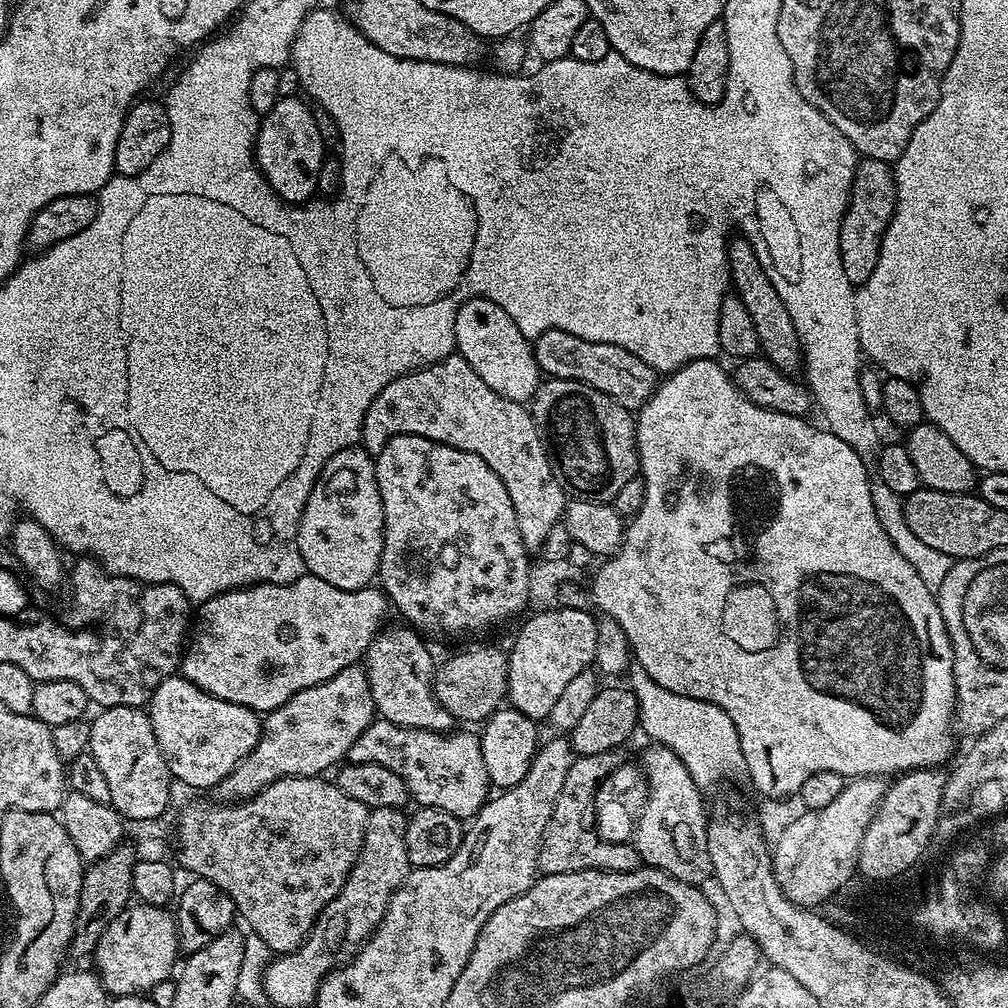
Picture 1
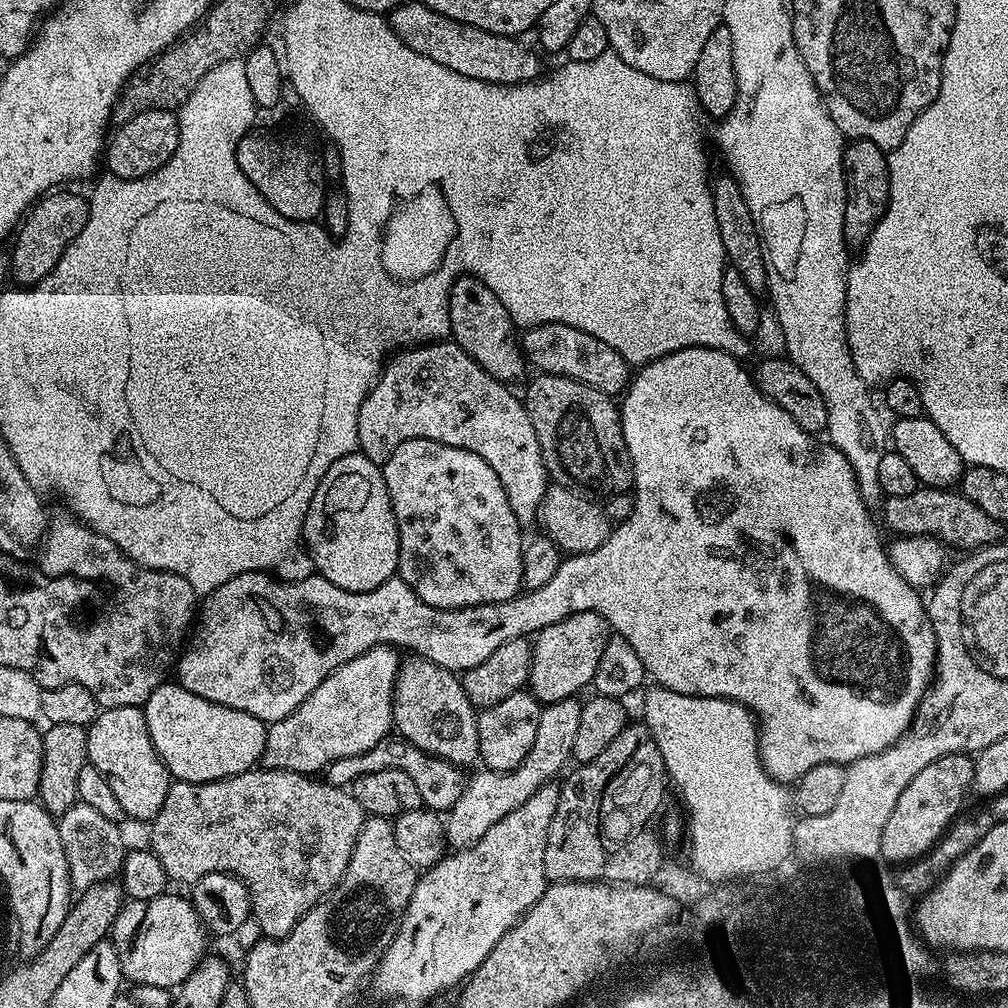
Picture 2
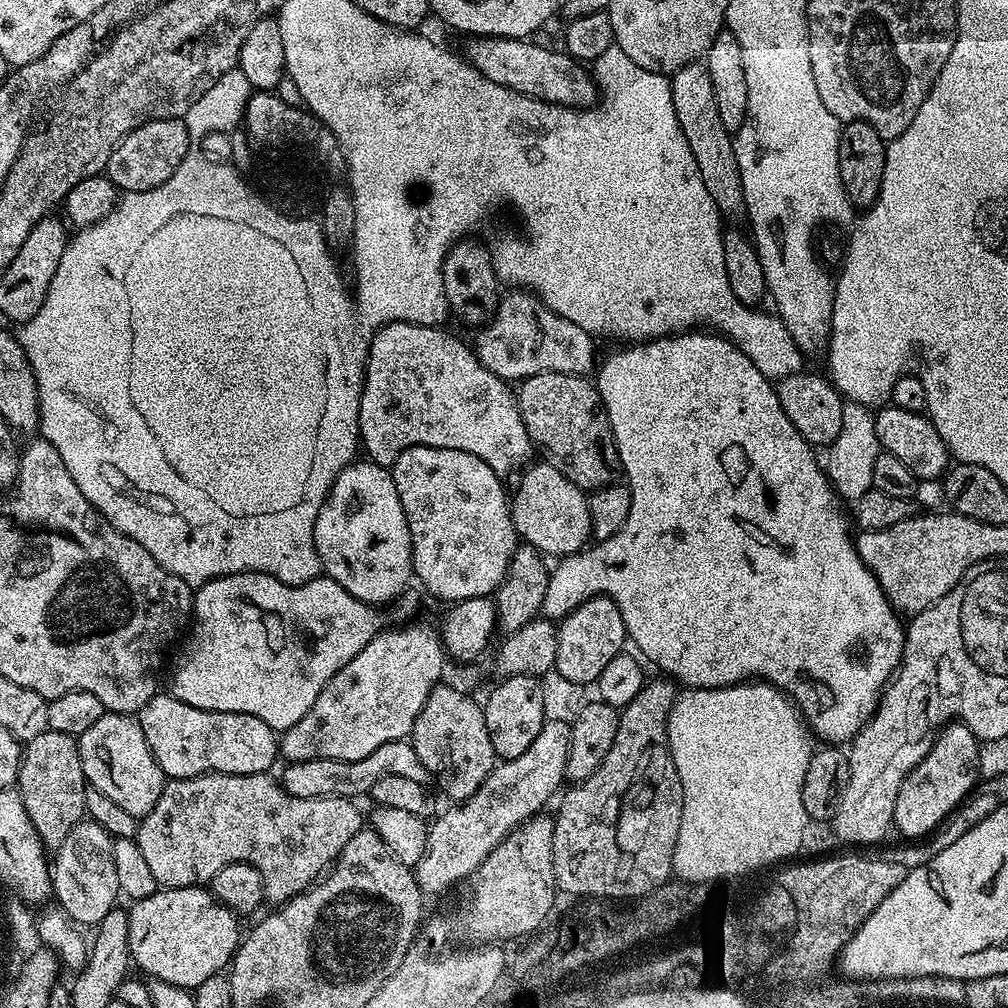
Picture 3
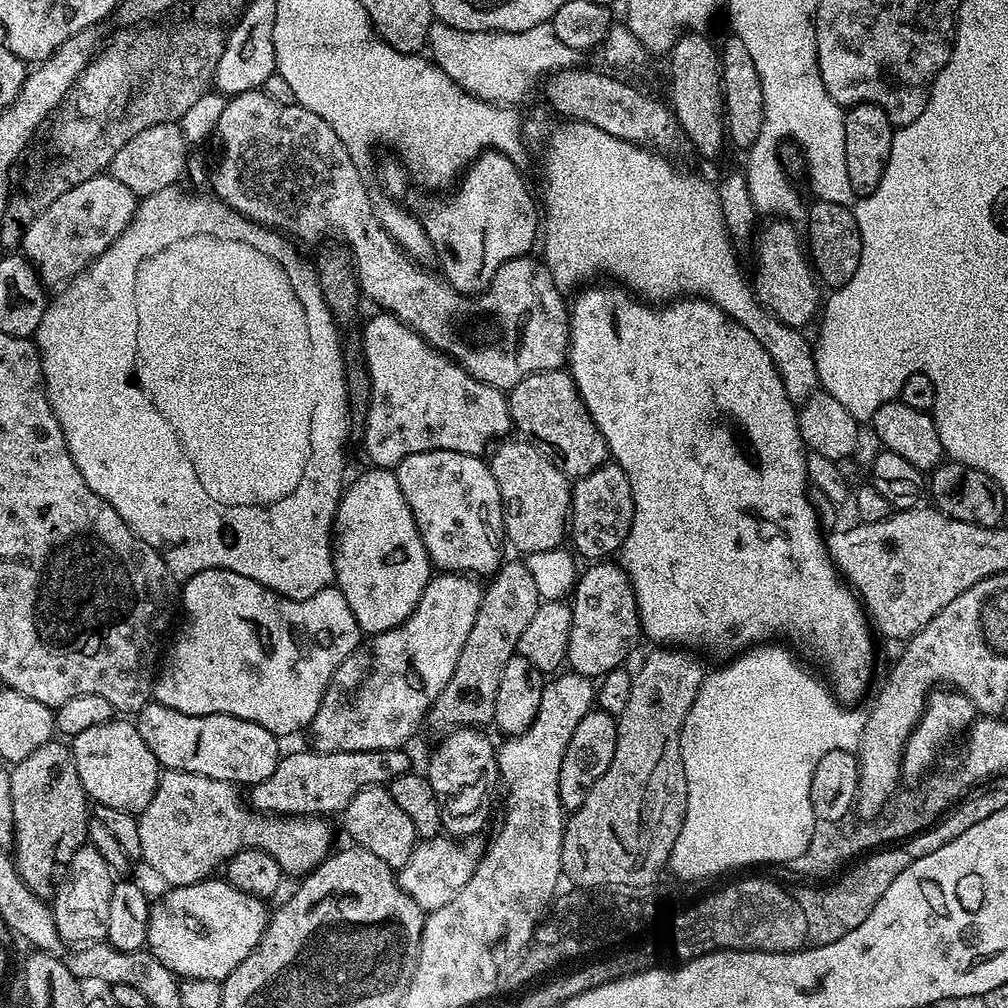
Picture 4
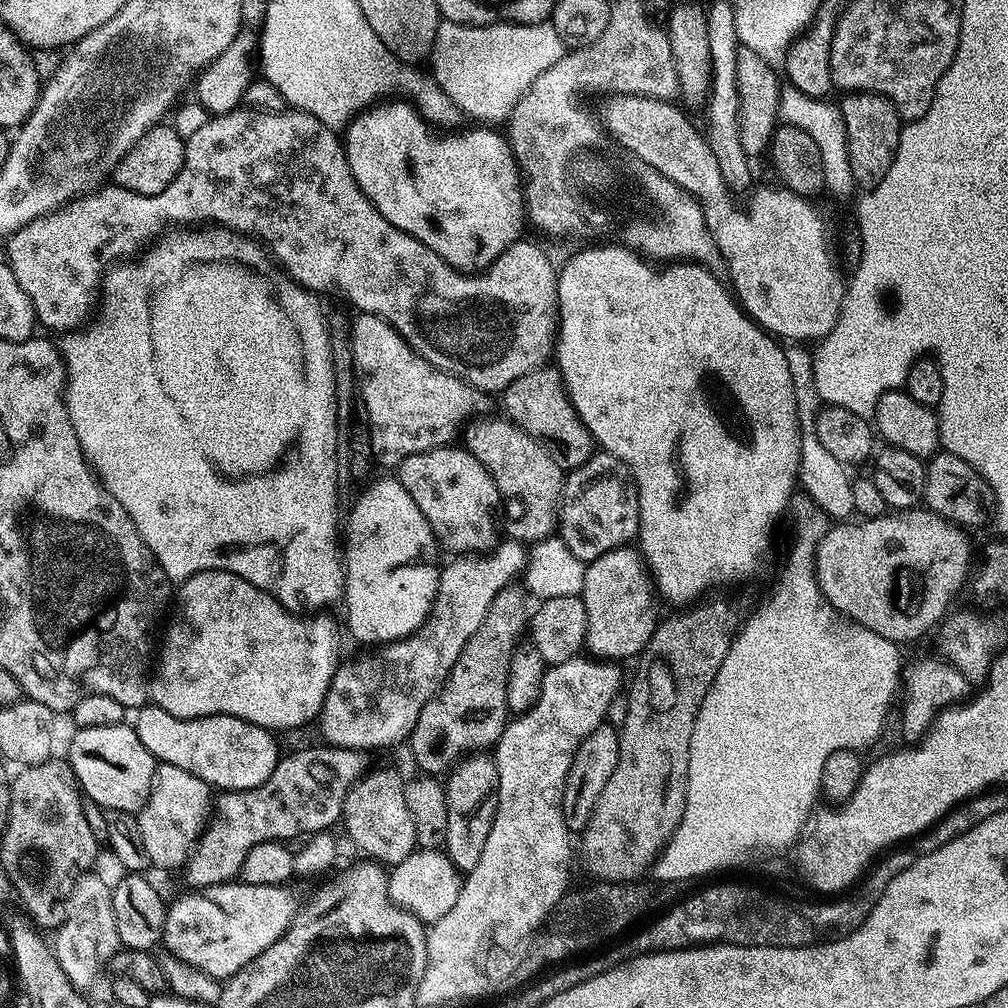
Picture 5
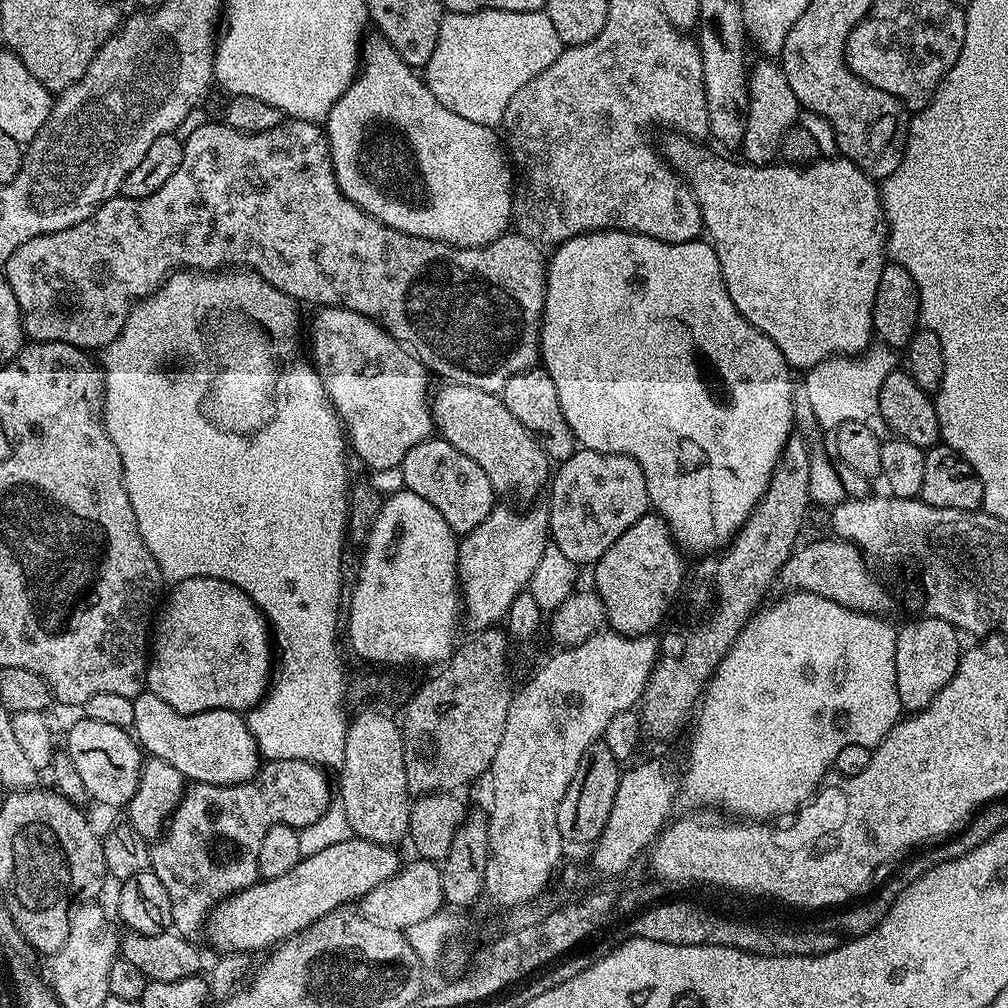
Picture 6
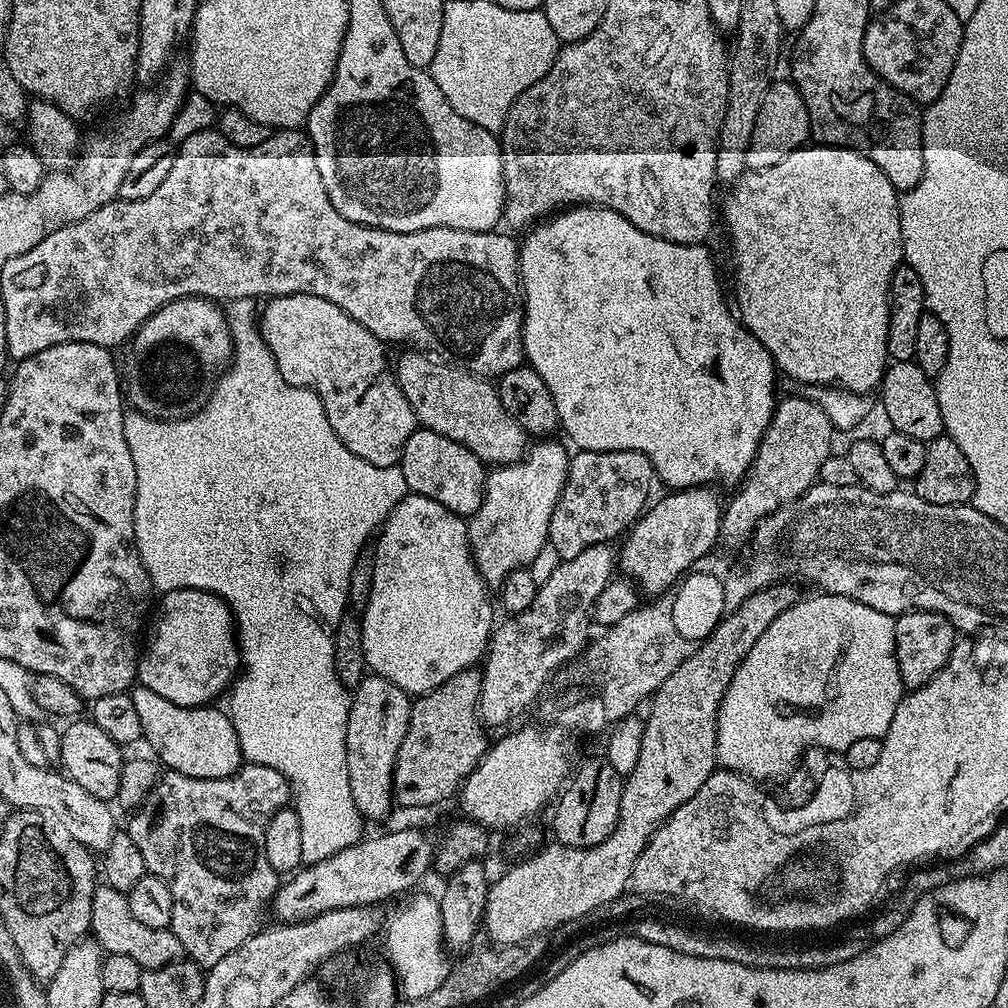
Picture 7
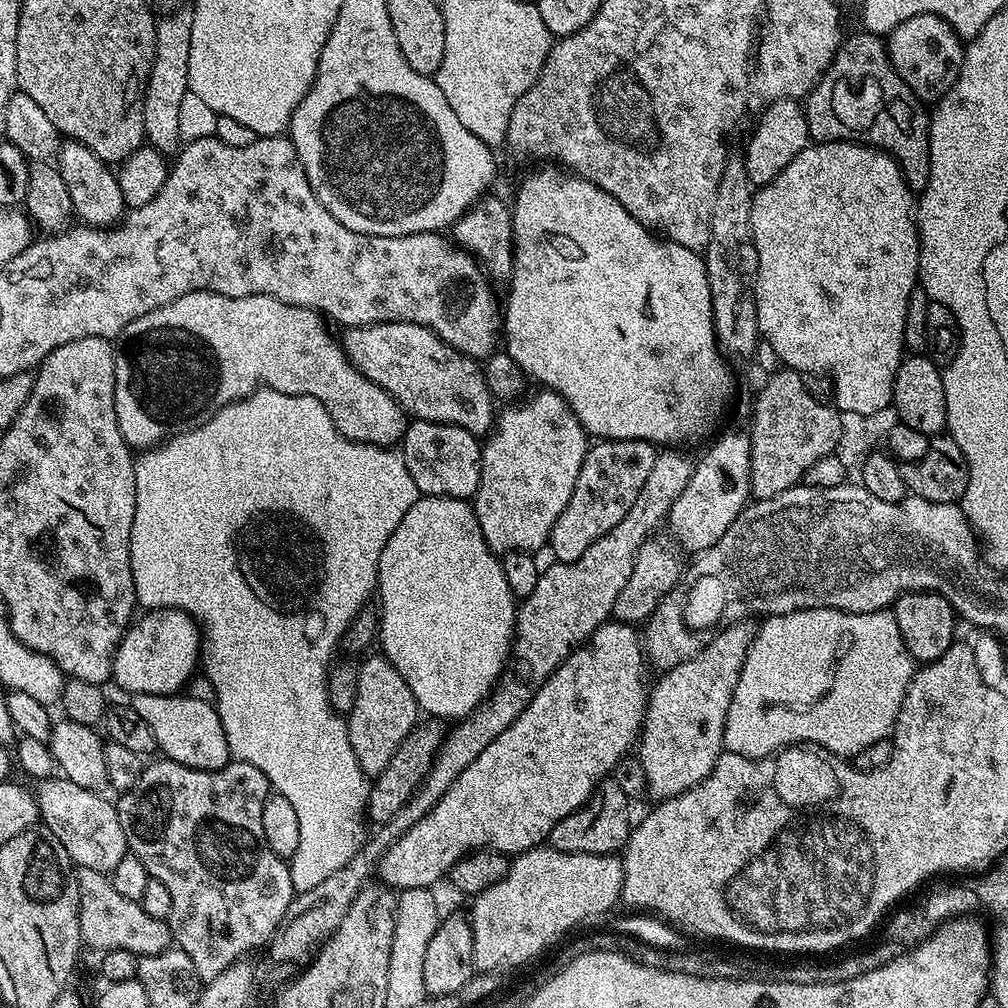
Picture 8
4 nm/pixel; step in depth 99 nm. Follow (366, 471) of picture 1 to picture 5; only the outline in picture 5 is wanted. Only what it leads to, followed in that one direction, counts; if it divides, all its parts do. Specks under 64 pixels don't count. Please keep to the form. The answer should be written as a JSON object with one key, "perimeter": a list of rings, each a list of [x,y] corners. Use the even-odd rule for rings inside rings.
{"perimeter":[[[373,479],[371,483],[365,487],[364,491],[355,497],[356,505],[352,508],[352,513],[348,516],[348,537],[342,540],[342,559],[344,566],[344,595],[342,597],[342,605],[344,604],[344,620],[346,632],[353,636],[360,644],[372,644],[368,646],[383,646],[392,643],[393,640],[405,640],[411,636],[413,632],[419,631],[423,627],[425,620],[432,614],[432,603],[436,598],[436,591],[440,585],[440,570],[442,567],[442,549],[436,542],[436,535],[430,526],[430,522],[426,520],[426,514],[422,514],[422,510],[418,510],[414,498],[410,498],[410,494],[406,494],[406,486],[402,486],[399,479],[392,480]]]}

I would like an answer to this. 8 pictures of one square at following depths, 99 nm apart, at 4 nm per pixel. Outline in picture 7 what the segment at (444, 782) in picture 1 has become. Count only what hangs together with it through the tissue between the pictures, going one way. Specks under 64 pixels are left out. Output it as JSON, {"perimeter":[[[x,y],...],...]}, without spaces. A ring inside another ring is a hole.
{"perimeter":[[[245,763],[239,772],[226,778],[190,778],[186,774],[178,774],[171,770],[165,771],[157,779],[156,785],[150,790],[150,794],[144,800],[142,807],[131,813],[132,821],[126,824],[126,831],[130,834],[130,838],[134,838],[138,850],[142,850],[142,858],[146,862],[148,872],[160,879],[170,890],[170,898],[172,899],[172,922],[170,927],[182,946],[184,956],[193,960],[195,964],[211,966],[222,962],[222,958],[226,958],[226,954],[238,950],[238,946],[242,946],[242,942],[246,942],[254,933],[261,931],[262,925],[265,923],[265,921],[263,922],[264,907],[267,904],[269,907],[275,901],[276,890],[282,883],[281,877],[277,873],[265,870],[268,868],[266,850],[264,849],[266,846],[266,826],[278,809],[287,808],[289,804],[290,789],[288,779],[285,776],[278,774],[278,770],[274,770],[270,766]]]}

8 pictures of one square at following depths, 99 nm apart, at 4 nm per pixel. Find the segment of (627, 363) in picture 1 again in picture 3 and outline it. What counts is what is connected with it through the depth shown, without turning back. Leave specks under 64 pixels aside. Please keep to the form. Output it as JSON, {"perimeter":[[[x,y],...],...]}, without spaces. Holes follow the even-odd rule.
{"perimeter":[[[512,290],[509,296],[505,295],[492,313],[490,322],[479,329],[474,343],[474,351],[482,366],[490,370],[498,378],[509,382],[519,382],[528,376],[543,372],[557,372],[571,376],[587,377],[597,367],[597,341],[582,326],[574,326],[570,318],[562,318],[562,314],[554,314],[554,310],[545,308],[539,296],[531,290]]]}

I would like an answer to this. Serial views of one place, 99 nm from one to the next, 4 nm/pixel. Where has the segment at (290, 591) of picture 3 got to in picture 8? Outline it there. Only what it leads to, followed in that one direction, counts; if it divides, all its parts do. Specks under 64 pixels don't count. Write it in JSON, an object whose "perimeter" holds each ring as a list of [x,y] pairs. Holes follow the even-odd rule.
{"perimeter":[[[154,608],[143,613],[145,616],[135,621],[132,627],[120,639],[116,658],[112,663],[111,683],[117,684],[122,691],[132,696],[146,694],[162,694],[170,696],[179,693],[188,684],[188,679],[195,674],[202,660],[202,628],[189,612],[177,608]]]}

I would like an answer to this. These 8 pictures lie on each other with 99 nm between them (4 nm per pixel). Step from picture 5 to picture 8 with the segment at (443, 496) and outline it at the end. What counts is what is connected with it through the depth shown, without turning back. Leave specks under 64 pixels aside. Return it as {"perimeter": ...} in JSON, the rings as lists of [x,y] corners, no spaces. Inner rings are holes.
{"perimeter":[[[413,419],[404,429],[402,455],[414,486],[426,496],[449,496],[471,501],[480,485],[481,441],[453,424]]]}

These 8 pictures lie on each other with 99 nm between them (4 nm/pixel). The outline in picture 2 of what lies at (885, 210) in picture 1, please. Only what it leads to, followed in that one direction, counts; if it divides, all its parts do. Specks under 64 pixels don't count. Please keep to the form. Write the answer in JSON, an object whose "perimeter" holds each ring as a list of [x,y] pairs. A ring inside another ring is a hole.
{"perimeter":[[[853,140],[844,149],[844,182],[846,210],[844,211],[844,243],[849,249],[859,250],[870,238],[874,226],[884,217],[890,198],[888,157],[885,149],[869,140]]]}

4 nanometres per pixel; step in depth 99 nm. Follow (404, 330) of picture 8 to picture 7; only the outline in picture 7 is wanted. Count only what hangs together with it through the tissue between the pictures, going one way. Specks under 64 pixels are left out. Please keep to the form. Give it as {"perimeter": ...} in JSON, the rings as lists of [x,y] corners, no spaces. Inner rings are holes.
{"perimeter":[[[404,351],[408,352],[394,360],[396,384],[423,427],[466,446],[485,466],[516,464],[524,459],[530,437],[502,406],[497,385],[491,379],[441,362],[427,352]]]}

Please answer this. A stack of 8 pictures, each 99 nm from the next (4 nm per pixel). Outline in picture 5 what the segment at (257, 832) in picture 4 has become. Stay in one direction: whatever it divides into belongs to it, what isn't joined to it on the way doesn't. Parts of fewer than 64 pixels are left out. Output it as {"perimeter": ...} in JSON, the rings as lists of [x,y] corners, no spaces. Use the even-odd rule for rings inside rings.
{"perimeter":[[[157,763],[148,800],[135,813],[138,830],[142,830],[146,854],[153,865],[169,864],[170,867],[179,869],[187,860],[210,814],[208,792],[210,793],[210,785],[202,782],[202,778],[194,778],[190,770]]]}

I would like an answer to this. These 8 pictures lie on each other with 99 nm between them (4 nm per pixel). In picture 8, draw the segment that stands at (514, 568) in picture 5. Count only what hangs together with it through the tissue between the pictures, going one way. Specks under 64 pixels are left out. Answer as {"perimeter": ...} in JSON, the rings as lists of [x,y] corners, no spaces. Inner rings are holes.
{"perimeter":[[[540,390],[537,396],[516,404],[513,408],[499,409],[490,435],[483,441],[480,453],[480,485],[474,497],[478,526],[482,526],[482,538],[486,538],[493,552],[534,553],[548,543],[558,514],[566,510],[570,494],[574,494],[574,482],[578,470],[590,447],[590,437],[569,410],[568,404],[559,394],[551,390]]]}

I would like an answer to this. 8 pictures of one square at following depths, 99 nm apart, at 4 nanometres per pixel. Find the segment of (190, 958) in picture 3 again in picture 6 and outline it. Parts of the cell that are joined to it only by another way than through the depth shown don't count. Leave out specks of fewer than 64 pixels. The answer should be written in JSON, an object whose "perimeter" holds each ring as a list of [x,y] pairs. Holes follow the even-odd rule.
{"perimeter":[[[353,838],[346,842],[337,842],[335,846],[329,846],[313,856],[305,856],[282,878],[261,879],[251,884],[246,890],[236,892],[229,896],[223,904],[215,909],[210,920],[210,932],[212,928],[212,944],[220,954],[253,954],[259,948],[271,949],[281,942],[304,932],[314,922],[318,922],[326,914],[336,911],[338,908],[355,905],[363,900],[374,886],[382,886],[395,872],[400,871],[402,859],[396,853],[395,847],[378,842],[370,842]]]}

